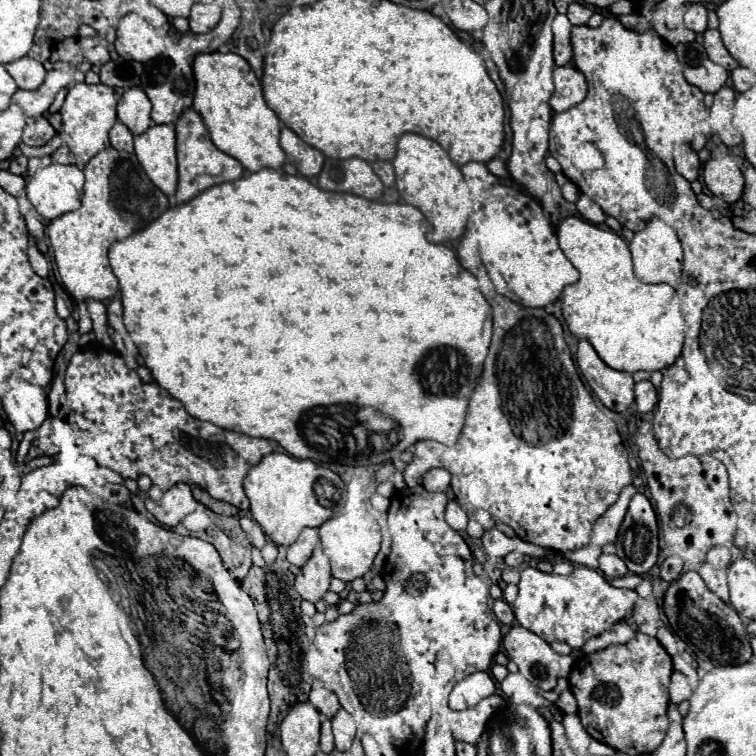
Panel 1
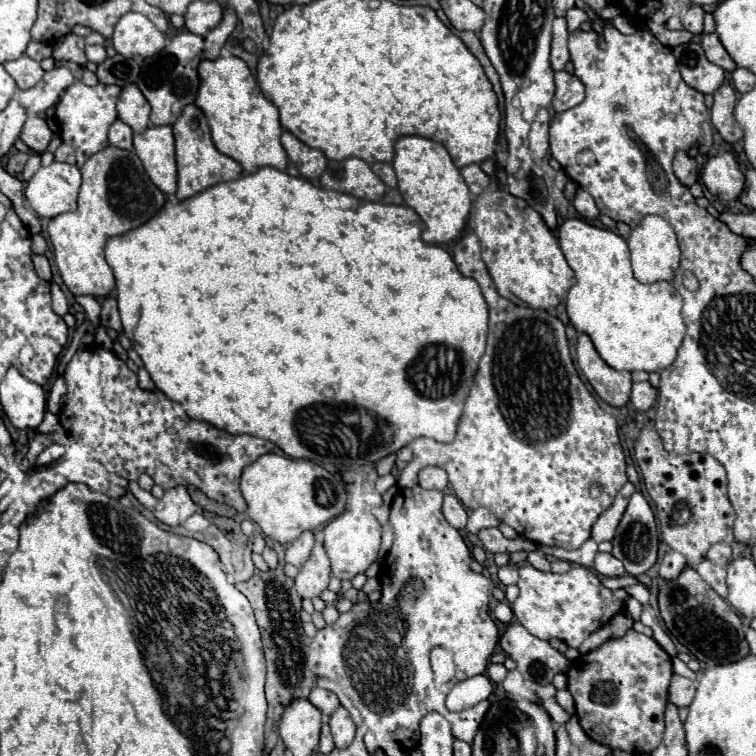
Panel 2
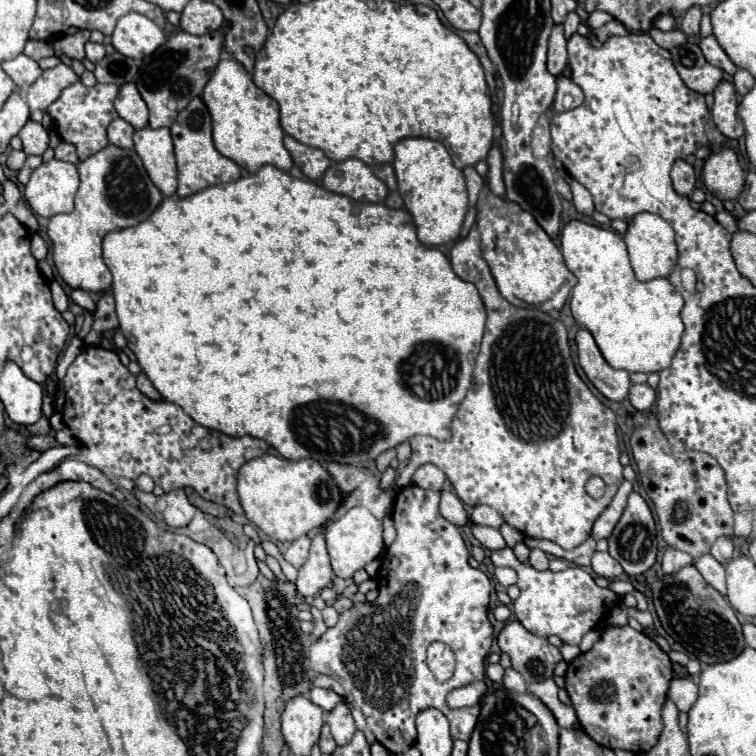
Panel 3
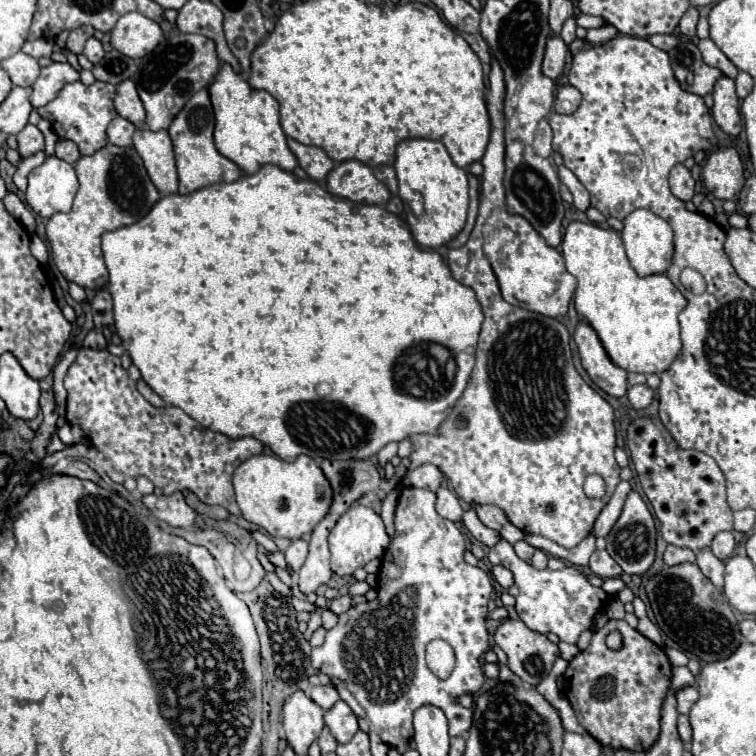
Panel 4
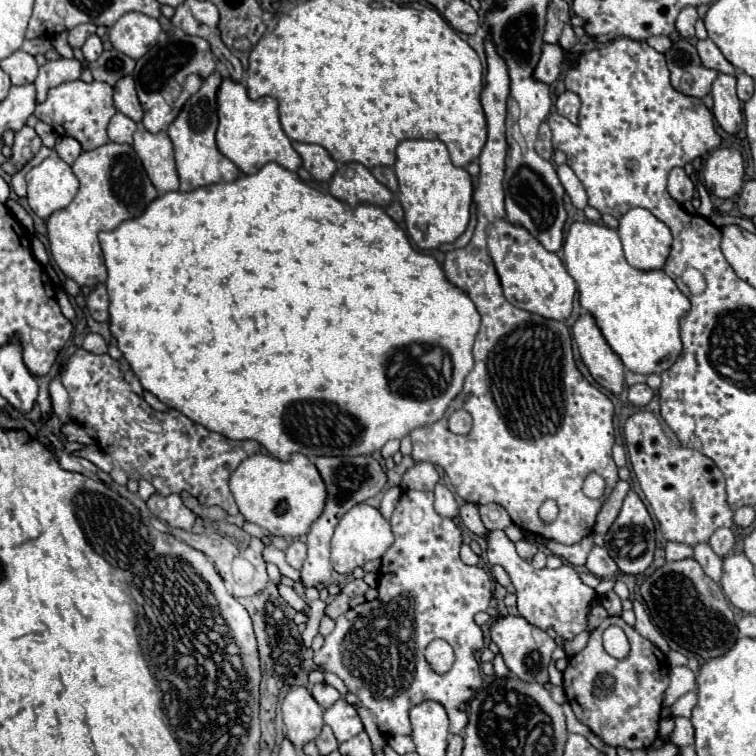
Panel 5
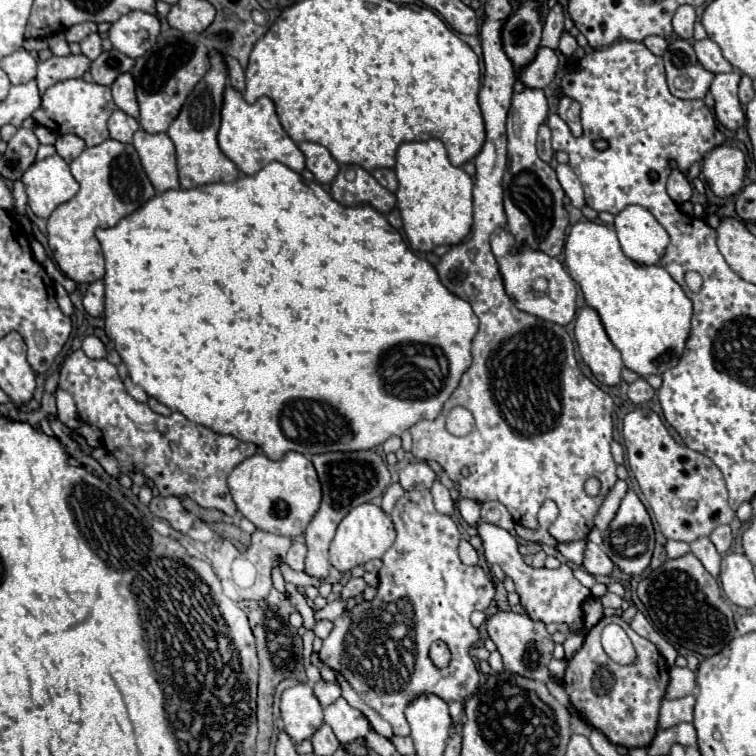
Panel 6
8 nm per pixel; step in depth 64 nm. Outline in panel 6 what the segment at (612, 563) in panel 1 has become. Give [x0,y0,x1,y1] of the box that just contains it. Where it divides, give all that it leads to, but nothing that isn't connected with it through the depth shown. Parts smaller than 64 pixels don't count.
[582,542,614,576]

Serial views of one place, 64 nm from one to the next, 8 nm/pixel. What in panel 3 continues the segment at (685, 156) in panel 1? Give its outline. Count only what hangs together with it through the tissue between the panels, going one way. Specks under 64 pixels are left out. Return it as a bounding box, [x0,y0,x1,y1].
[672,160,696,196]

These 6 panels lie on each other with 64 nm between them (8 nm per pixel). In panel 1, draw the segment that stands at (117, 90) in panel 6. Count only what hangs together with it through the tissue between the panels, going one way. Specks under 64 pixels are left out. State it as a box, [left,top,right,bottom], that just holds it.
[118,86,152,134]

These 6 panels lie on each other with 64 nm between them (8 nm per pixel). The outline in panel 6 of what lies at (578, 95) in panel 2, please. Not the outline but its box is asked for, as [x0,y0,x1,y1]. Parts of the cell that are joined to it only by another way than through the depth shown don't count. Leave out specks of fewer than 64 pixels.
[558,96,582,136]

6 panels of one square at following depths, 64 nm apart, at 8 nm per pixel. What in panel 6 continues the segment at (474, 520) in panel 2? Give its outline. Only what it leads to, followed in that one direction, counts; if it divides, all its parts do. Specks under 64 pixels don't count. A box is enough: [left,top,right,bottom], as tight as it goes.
[482,502,514,530]

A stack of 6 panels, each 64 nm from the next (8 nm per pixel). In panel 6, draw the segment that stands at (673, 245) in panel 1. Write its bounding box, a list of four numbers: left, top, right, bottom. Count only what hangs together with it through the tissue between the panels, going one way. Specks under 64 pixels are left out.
[614,204,670,264]

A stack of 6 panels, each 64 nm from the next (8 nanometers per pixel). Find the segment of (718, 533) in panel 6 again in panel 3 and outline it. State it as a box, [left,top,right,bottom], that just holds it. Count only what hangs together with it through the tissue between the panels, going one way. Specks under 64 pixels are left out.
[710,536,734,564]

